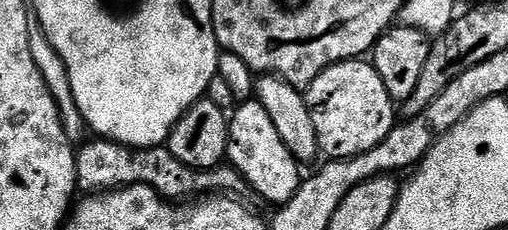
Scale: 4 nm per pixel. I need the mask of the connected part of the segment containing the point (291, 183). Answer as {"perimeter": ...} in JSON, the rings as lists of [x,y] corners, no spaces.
{"perimeter":[[[258,99],[244,101],[230,114],[229,143],[227,144],[227,161],[231,168],[239,172],[239,176],[247,182],[248,190],[252,194],[264,197],[274,207],[282,207],[297,195],[301,184],[299,177],[300,162],[285,147],[281,135],[277,135],[277,127],[273,127],[273,119],[261,107]]]}

